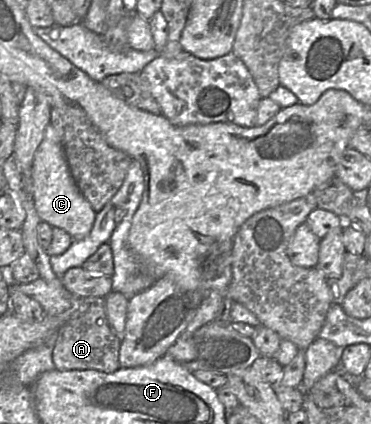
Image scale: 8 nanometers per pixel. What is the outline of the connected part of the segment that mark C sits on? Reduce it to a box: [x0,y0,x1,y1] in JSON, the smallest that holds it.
[30,124,96,240]

